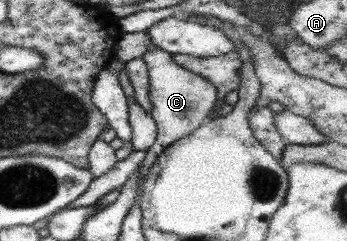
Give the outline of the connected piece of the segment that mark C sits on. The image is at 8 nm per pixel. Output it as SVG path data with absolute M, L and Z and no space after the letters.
M154 45L148 47L146 53L142 53L142 61L146 63L148 71L148 104L152 108L148 111L156 127L155 141L146 149L146 156L139 166L138 172L138 194L142 189L142 183L148 175L148 169L152 167L156 157L164 151L168 145L176 142L179 138L197 130L198 127L209 118L210 111L217 101L216 87L197 75L174 63L173 56L156 48Z

